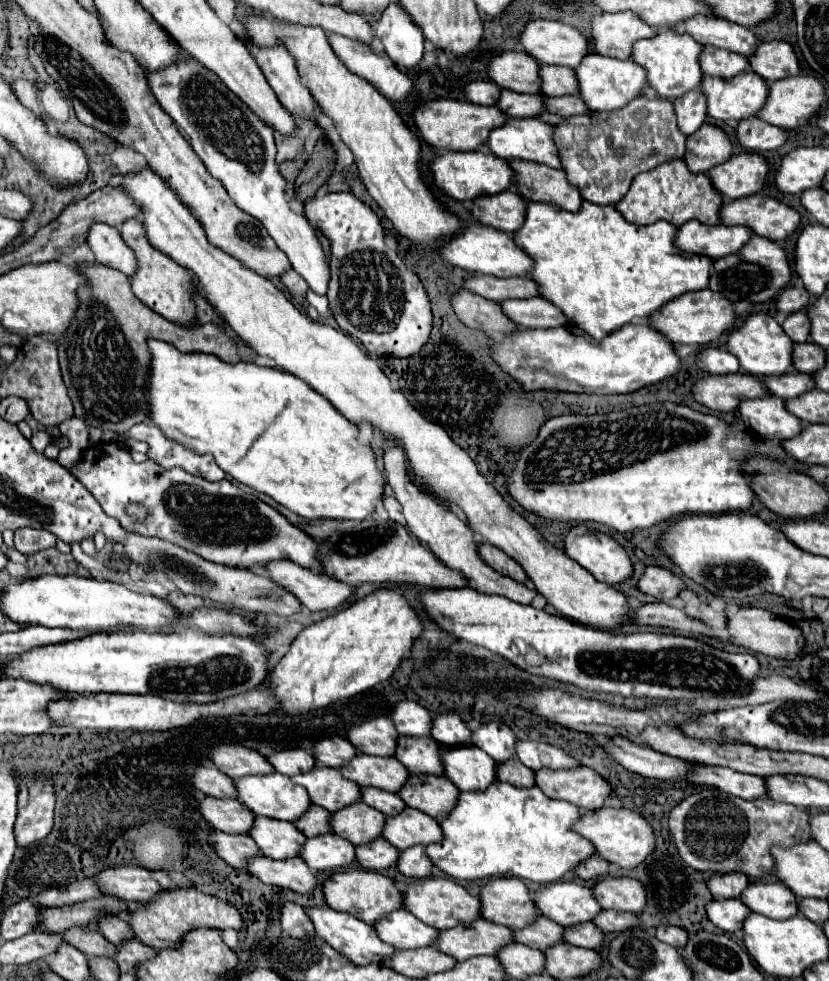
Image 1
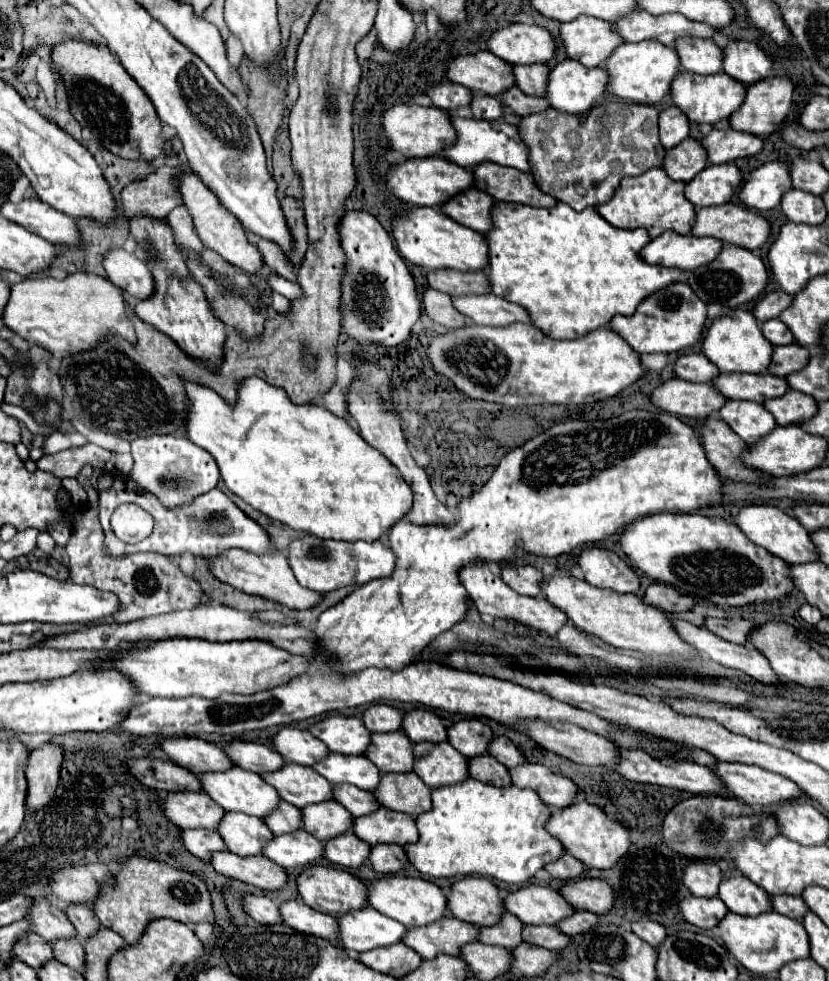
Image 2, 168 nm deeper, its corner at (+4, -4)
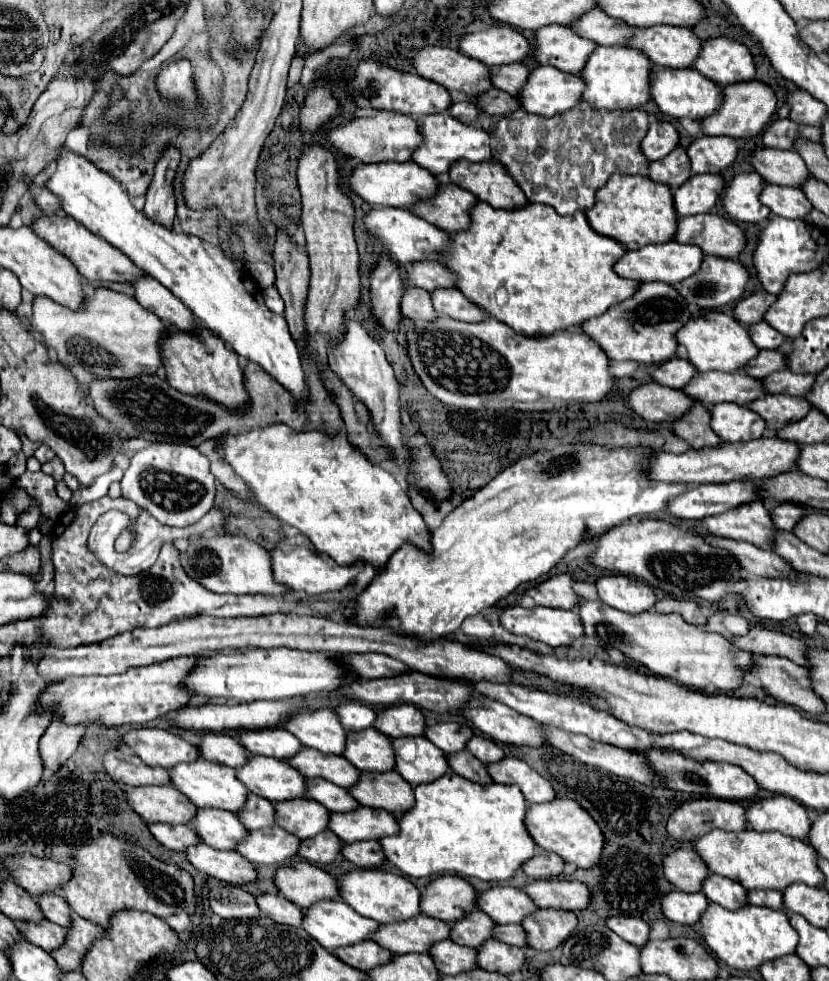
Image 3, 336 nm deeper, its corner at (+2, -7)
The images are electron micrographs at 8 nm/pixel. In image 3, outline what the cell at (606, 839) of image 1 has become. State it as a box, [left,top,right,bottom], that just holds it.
[526,799,606,869]

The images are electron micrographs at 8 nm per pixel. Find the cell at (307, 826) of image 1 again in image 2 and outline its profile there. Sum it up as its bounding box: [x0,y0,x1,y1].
[264,802,302,836]

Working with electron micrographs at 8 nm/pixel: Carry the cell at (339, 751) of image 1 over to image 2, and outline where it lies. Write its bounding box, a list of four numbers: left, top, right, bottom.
[270,728,328,766]

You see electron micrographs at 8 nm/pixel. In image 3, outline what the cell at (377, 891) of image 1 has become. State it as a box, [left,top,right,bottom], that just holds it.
[274,861,340,909]

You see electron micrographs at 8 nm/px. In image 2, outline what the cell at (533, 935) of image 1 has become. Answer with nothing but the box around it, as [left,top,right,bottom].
[476,914,522,948]

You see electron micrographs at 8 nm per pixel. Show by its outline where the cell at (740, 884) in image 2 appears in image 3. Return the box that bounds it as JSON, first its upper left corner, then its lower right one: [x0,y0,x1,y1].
[702,875,748,911]

